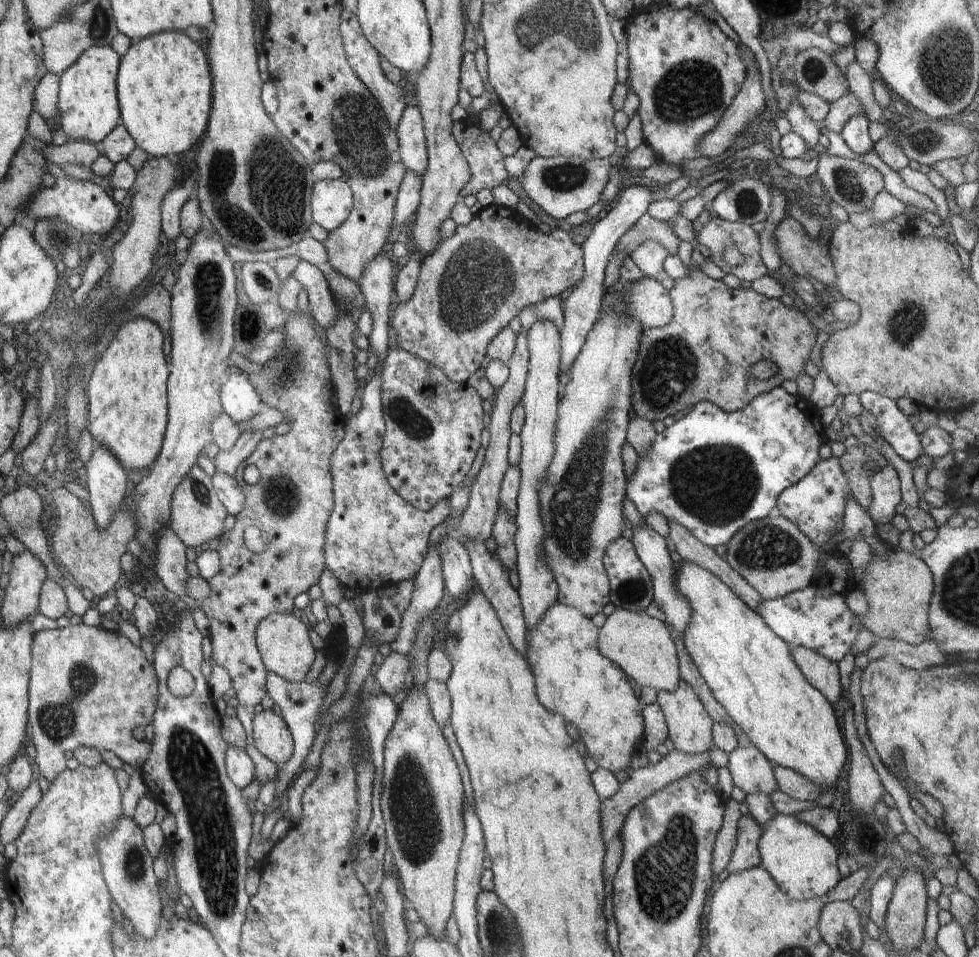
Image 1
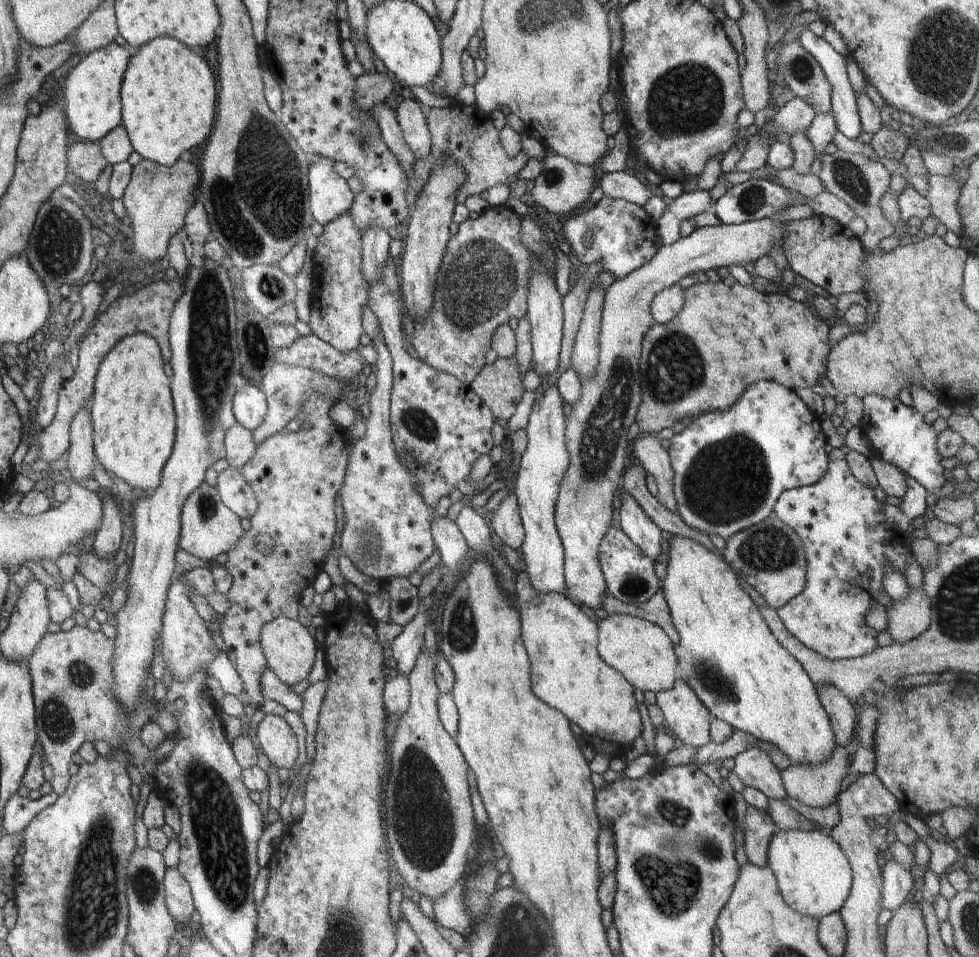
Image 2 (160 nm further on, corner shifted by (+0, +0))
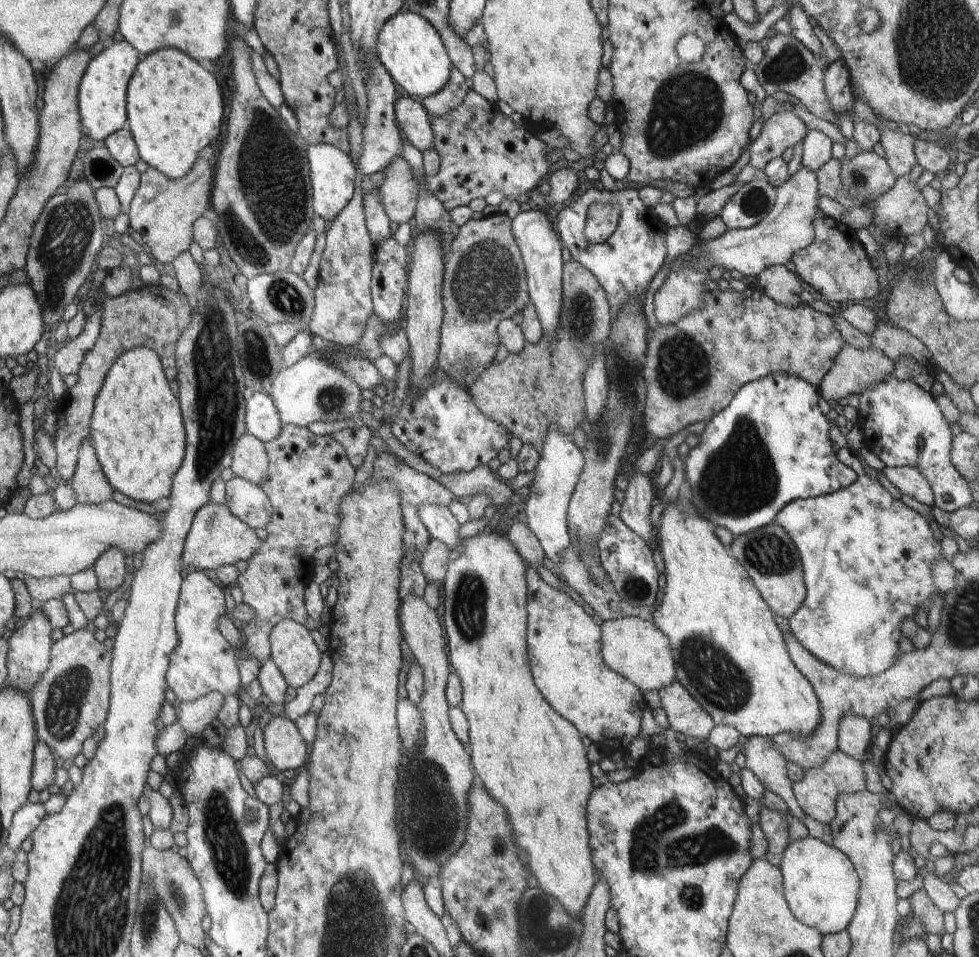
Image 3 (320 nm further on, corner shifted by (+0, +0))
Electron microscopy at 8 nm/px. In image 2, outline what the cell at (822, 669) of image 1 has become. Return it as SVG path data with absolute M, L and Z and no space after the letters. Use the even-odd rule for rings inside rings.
M834 685L816 689L818 698L828 715L835 741L840 746L848 746L855 736L857 723L856 706Z

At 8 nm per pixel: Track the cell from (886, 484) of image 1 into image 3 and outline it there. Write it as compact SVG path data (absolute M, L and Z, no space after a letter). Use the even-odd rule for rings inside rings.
M885 467L882 471L900 492L914 497L922 504L934 506L932 487L921 470L914 467Z

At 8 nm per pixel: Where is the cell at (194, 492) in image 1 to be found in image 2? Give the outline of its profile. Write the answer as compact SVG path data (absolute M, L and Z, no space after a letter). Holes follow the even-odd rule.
M204 481L185 502L181 512L181 533L179 548L196 558L211 561L231 551L245 533L240 525L241 518L232 512L220 498L219 492Z

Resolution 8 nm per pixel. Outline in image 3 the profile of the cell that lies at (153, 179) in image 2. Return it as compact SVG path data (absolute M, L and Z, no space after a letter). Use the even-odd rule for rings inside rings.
M198 157L193 169L178 180L172 180L164 176L158 169L150 166L146 172L141 174L136 196L132 199L129 208L129 224L138 234L142 234L147 255L154 256L156 262L160 264L172 262L179 254L189 252L188 249L193 242L193 224L211 207L214 169L215 164L206 158Z

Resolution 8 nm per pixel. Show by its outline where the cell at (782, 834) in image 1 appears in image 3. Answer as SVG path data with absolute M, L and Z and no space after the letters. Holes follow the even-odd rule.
M808 835L786 847L778 868L783 874L785 899L802 924L818 929L823 935L847 930L858 906L860 879L843 852Z

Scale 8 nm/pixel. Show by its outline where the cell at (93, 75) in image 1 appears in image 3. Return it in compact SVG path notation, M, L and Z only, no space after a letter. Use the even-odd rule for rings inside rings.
M126 40L112 42L100 54L92 57L88 63L86 72L79 84L78 91L78 106L81 116L81 123L84 128L84 134L90 138L104 140L111 134L118 132L120 129L126 127L127 117L127 86L130 79L133 77L136 66L138 66L138 51Z

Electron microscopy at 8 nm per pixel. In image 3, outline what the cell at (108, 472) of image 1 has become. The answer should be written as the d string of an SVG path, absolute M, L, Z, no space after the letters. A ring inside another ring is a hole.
M108 549L94 563L93 569L101 590L114 592L124 582L126 576L125 558L118 549Z

